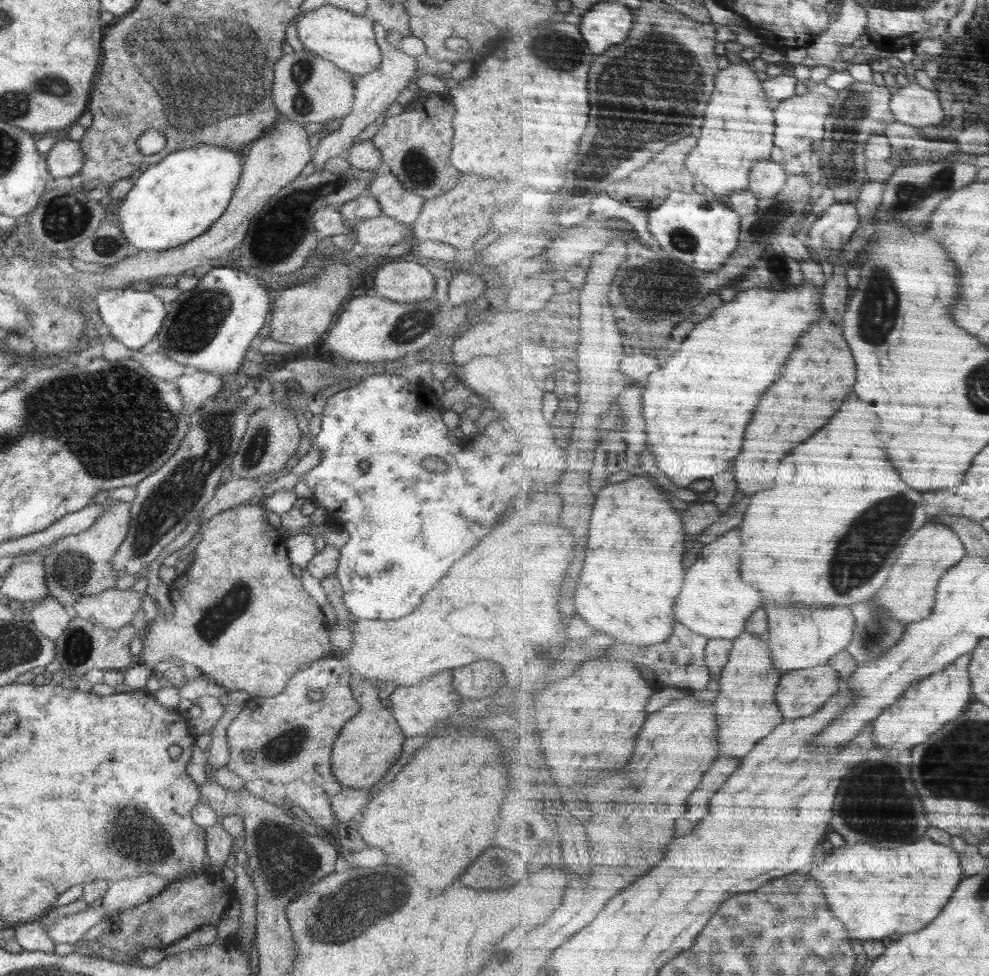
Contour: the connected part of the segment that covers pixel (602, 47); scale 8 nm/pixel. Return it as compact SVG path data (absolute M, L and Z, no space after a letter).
M602 2L592 11L585 13L580 26L592 52L604 55L610 48L616 47L616 44L624 44L630 38L636 26L636 11L620 2Z

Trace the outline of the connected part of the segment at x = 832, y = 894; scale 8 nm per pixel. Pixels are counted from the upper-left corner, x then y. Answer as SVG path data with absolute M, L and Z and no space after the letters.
M920 840L902 848L876 848L870 844L856 844L832 850L826 856L826 862L814 868L810 876L818 880L832 912L836 912L836 916L846 924L846 928L852 930L852 938L882 940L892 934L920 932L942 914L944 906L952 900L956 888L964 880L962 856L958 854L960 852L956 852L954 846L940 844L936 840Z

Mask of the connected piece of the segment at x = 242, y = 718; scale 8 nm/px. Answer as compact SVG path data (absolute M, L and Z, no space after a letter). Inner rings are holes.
M329 655L326 657L319 658L314 662L309 664L309 667L305 670L297 670L297 672L292 676L292 679L289 681L289 684L285 688L285 691L276 696L272 696L270 698L262 698L262 697L252 697L249 702L242 708L242 711L236 716L235 720L232 720L230 724L227 726L227 737L228 737L228 747L230 749L230 758L228 764L226 765L234 774L237 774L244 782L244 789L250 791L252 794L264 799L266 802L275 804L276 806L285 807L285 802L292 802L292 806L300 806L306 814L313 819L313 824L317 826L317 828L322 832L322 828L336 828L339 826L338 819L332 809L330 804L330 798L332 796L336 796L340 791L344 789L342 783L336 779L334 773L332 773L331 769L331 749L333 748L334 742L336 741L337 736L340 734L342 727L348 720L351 720L358 712L360 711L360 704L355 700L355 697L352 695L352 675L349 670L349 667L345 665L342 657L340 655ZM320 689L322 693L324 693L324 698L318 702L312 701L308 693L310 691L318 691ZM250 750L254 753L250 759L246 759L244 757L244 752L250 752Z

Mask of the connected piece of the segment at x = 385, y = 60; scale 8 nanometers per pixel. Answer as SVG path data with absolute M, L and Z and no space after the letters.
M373 21L373 25L375 28L375 39L380 47L381 63L376 70L358 76L354 80L354 98L350 114L341 119L340 128L326 132L326 136L320 139L319 144L312 151L311 161L316 166L316 170L323 170L324 163L330 160L330 158L345 155L353 145L354 139L358 137L358 133L362 132L362 129L365 129L368 124L372 124L378 116L384 114L392 102L396 102L400 92L404 88L408 88L410 82L416 82L416 78L418 78L418 73L420 72L418 57L406 54L398 44L388 43L384 25L380 25L378 21Z

